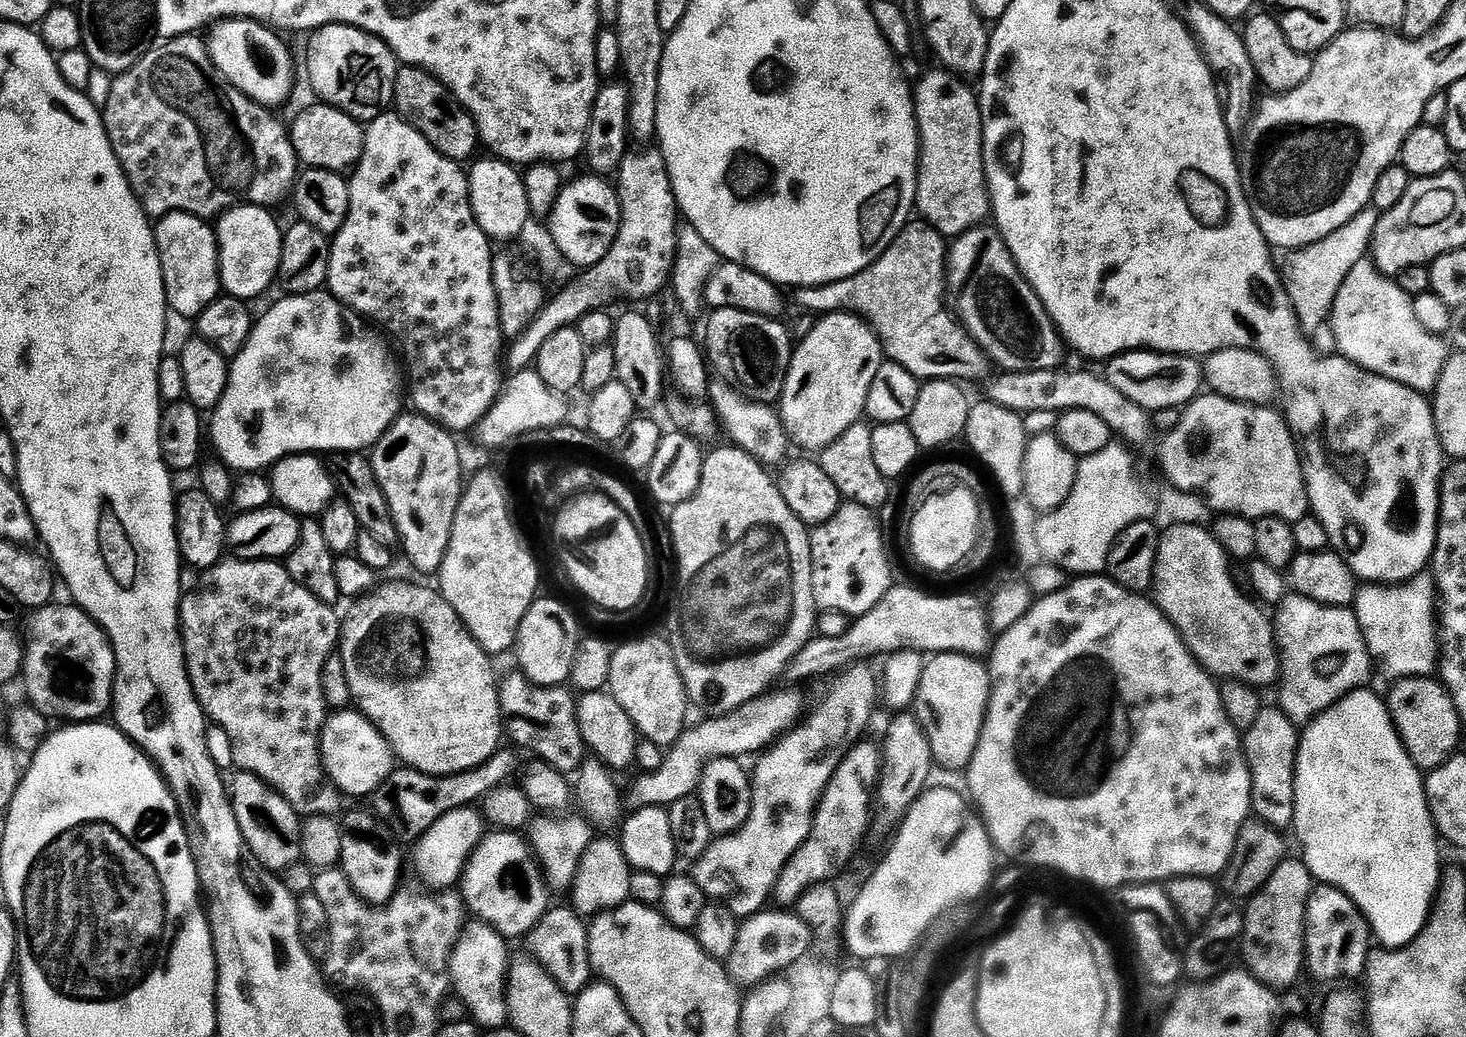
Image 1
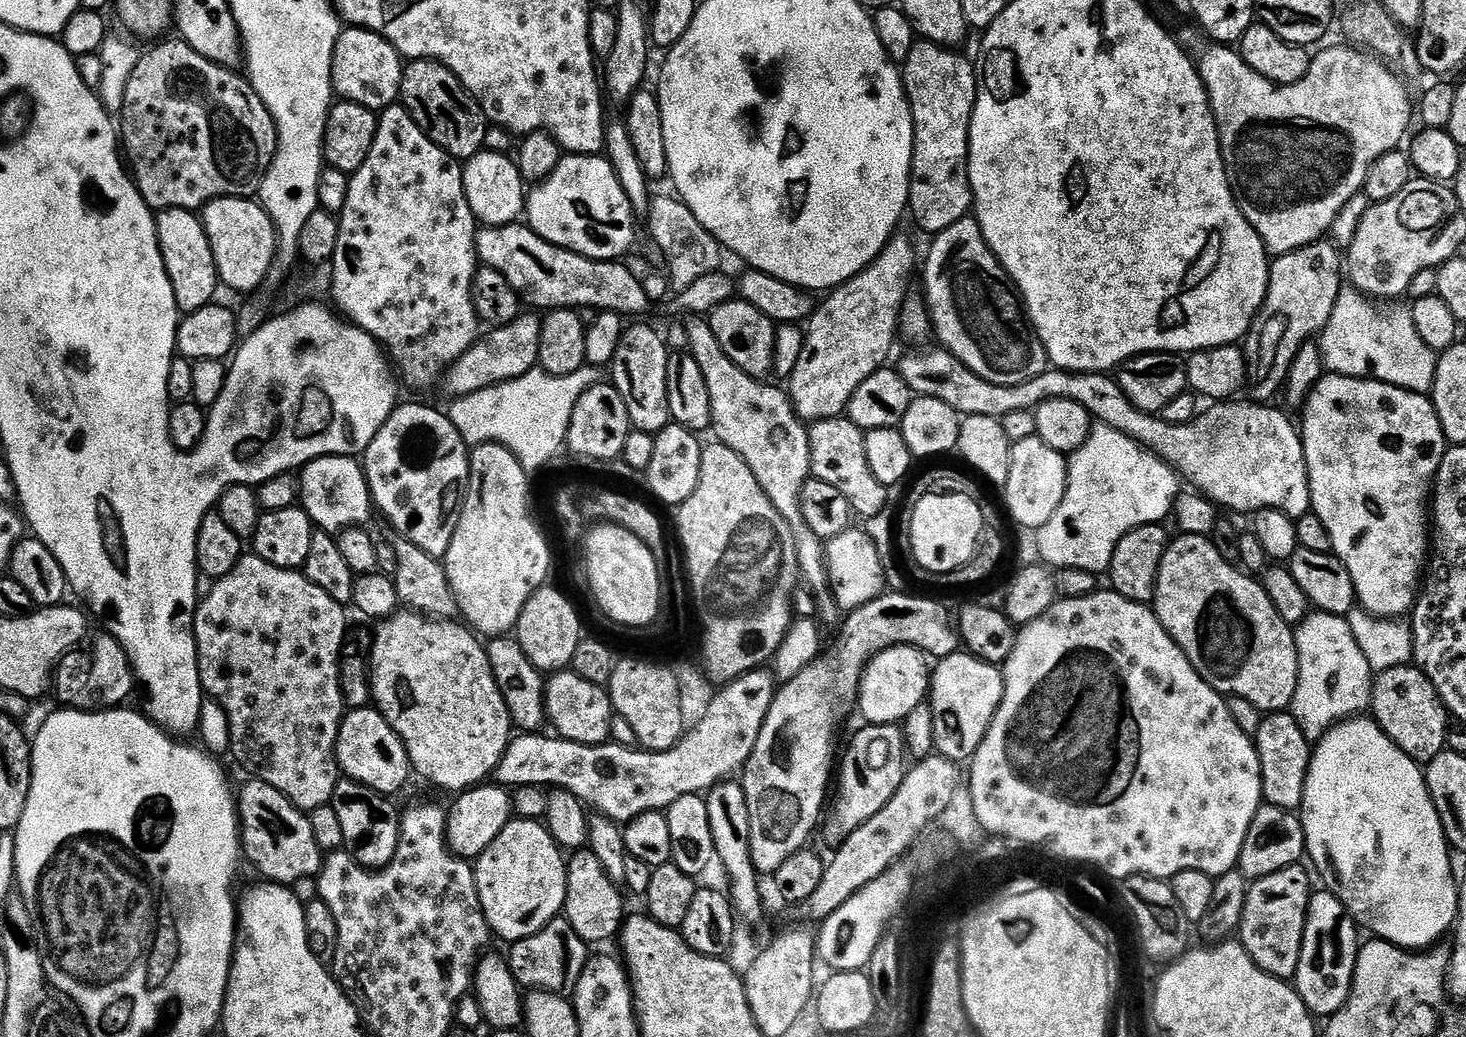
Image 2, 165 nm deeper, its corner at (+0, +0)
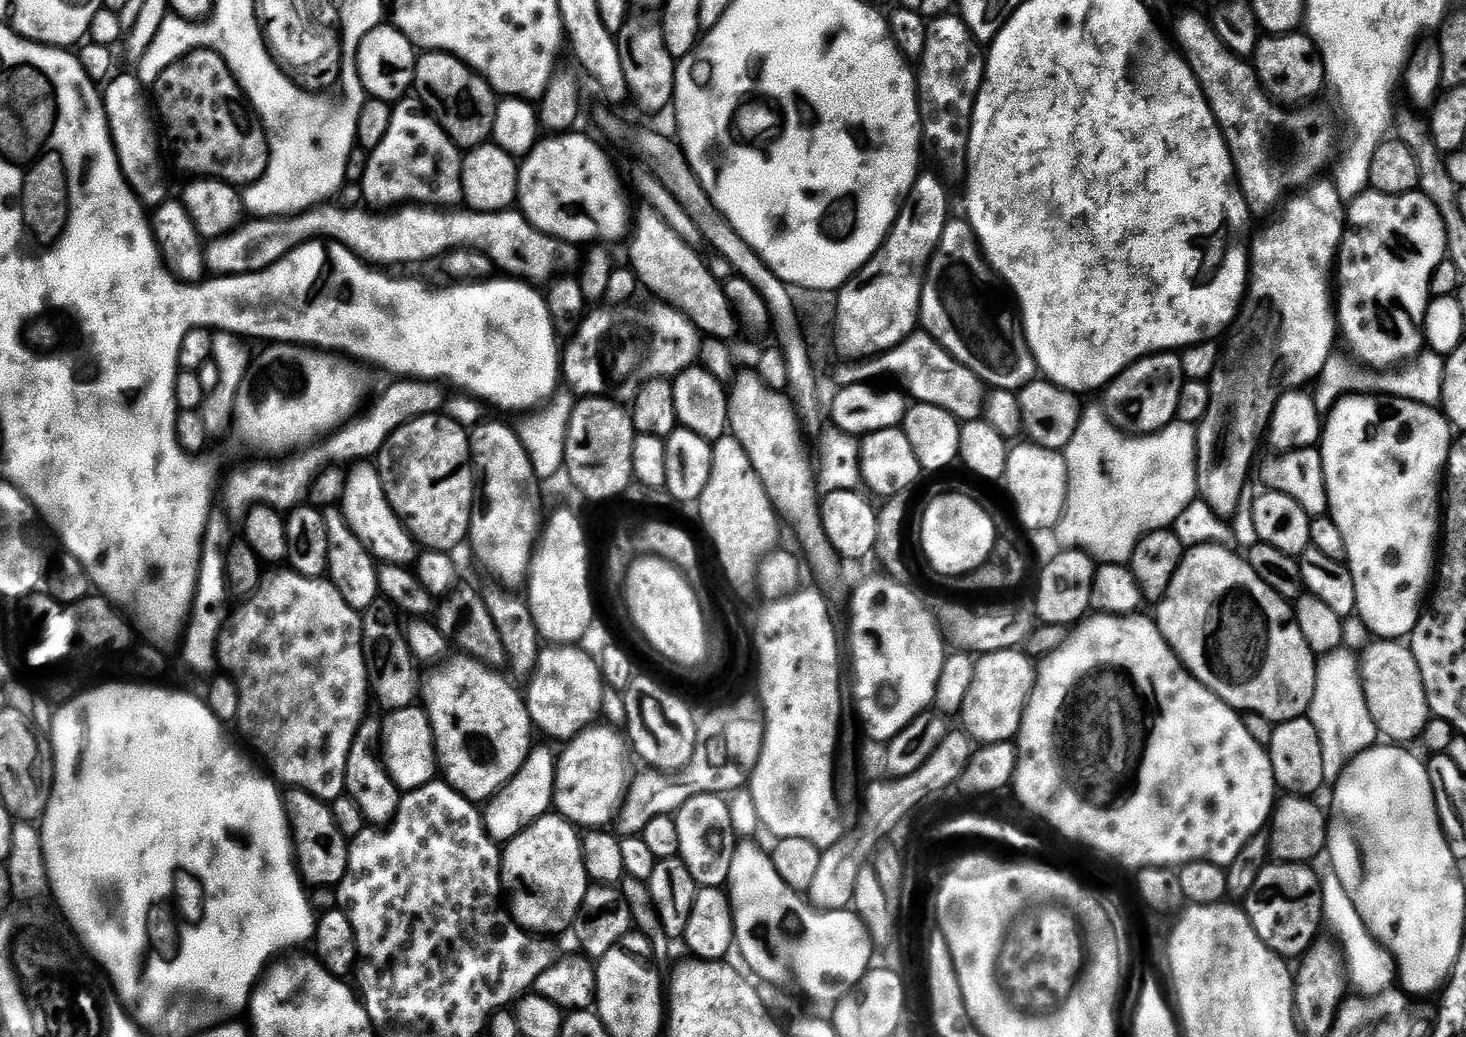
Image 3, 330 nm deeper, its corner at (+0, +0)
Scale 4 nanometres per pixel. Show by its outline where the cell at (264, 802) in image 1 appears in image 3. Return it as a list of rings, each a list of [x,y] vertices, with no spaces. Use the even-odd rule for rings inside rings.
[[[288,788],[283,793],[284,813],[288,816],[288,826],[292,829],[292,846],[296,866],[305,885],[328,888],[340,884],[348,865],[349,840],[338,830],[331,807],[301,788]]]

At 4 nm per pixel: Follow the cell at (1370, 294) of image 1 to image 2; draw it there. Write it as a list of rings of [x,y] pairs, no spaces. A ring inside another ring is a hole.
[[[1341,287],[1334,314],[1330,314],[1330,322],[1326,322],[1323,332],[1318,337],[1324,367],[1329,373],[1337,376],[1359,376],[1369,380],[1380,380],[1383,384],[1393,384],[1408,392],[1431,393],[1436,377],[1437,353],[1433,352],[1430,346],[1426,346],[1426,342],[1422,342],[1422,334],[1418,334],[1418,326],[1414,326],[1411,311],[1407,307],[1392,307],[1396,306],[1381,306],[1357,288]]]

